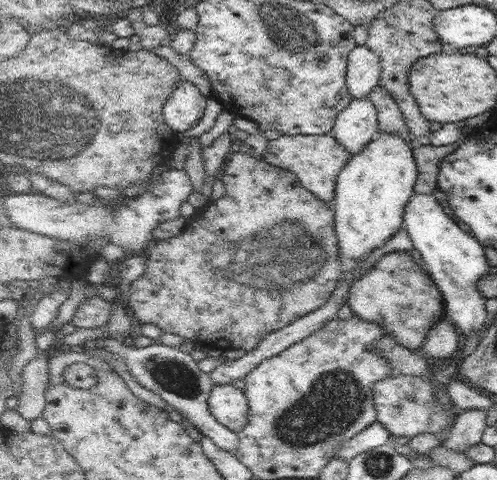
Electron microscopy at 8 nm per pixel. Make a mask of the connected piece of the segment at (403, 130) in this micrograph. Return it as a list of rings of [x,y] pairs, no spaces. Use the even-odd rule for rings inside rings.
[[[380,84],[372,92],[371,98],[379,109],[380,135],[400,134],[407,137],[411,142],[416,141],[415,135],[408,127],[401,105],[386,86]]]

